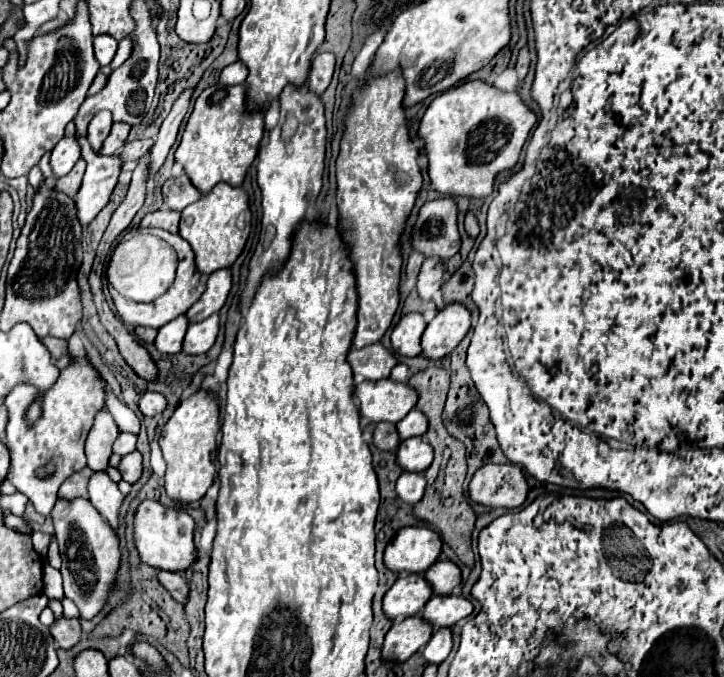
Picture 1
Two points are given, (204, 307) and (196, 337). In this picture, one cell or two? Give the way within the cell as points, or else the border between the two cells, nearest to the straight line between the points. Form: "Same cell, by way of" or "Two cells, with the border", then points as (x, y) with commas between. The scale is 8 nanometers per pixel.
Two cells, with the border (190, 323), (201, 322), (201, 320), (209, 318), (209, 316), (212, 316), (213, 314), (219, 313)

